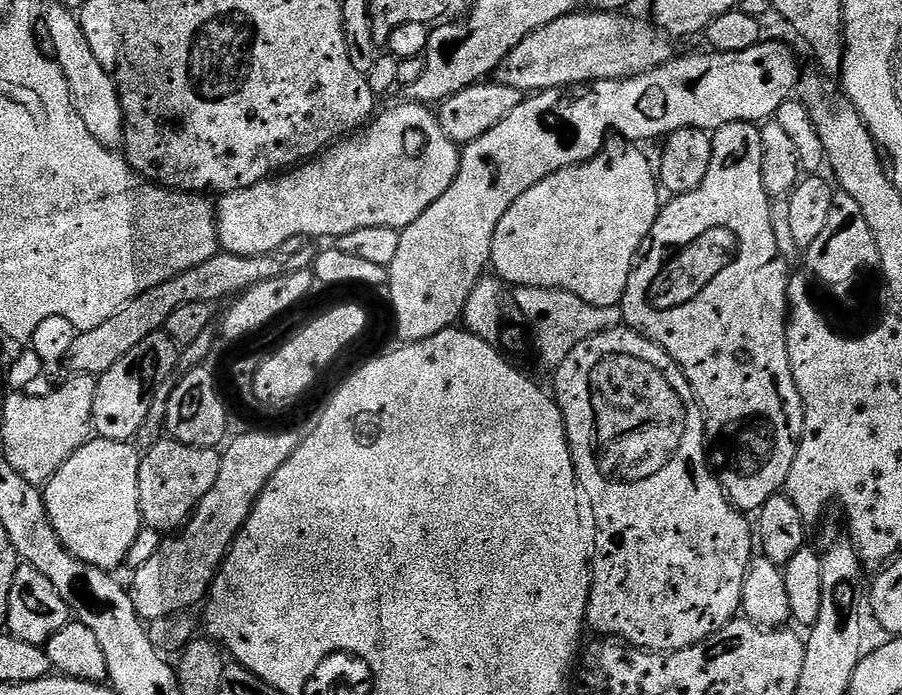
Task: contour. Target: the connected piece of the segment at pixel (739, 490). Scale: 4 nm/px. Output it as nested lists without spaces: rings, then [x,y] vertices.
[[[730,122],[726,126],[716,129],[711,133],[712,138],[712,157],[710,158],[710,170],[706,170],[706,178],[702,178],[702,186],[695,188],[689,192],[681,192],[673,195],[672,200],[663,205],[658,215],[654,226],[650,230],[650,234],[645,238],[644,245],[640,247],[640,253],[636,256],[635,262],[632,264],[632,273],[626,282],[626,290],[624,291],[624,299],[622,301],[622,320],[627,327],[633,332],[638,332],[642,336],[647,336],[649,340],[653,340],[655,344],[665,348],[670,354],[670,358],[676,365],[683,370],[684,377],[690,382],[692,392],[696,396],[696,400],[700,404],[700,409],[704,411],[704,431],[707,439],[710,441],[711,451],[714,453],[714,460],[717,465],[721,464],[724,469],[719,469],[720,485],[724,487],[724,492],[728,499],[736,508],[740,509],[745,514],[759,513],[760,507],[771,498],[777,495],[787,485],[788,475],[790,474],[790,466],[794,466],[794,454],[798,454],[798,446],[800,445],[800,436],[804,432],[804,399],[798,394],[798,386],[792,377],[790,370],[790,358],[788,357],[788,282],[790,279],[790,271],[788,272],[788,264],[780,257],[780,244],[776,241],[776,228],[772,225],[772,204],[773,201],[768,195],[766,186],[762,182],[762,154],[764,147],[762,146],[762,134],[760,128],[756,124],[747,124],[746,122]]]

